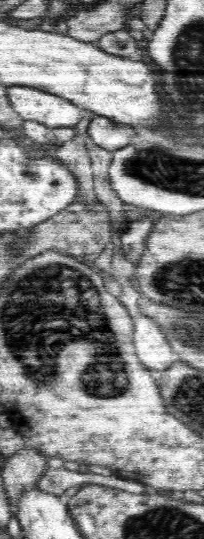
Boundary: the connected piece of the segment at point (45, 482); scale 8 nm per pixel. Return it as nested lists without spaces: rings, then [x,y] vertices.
[[[48,468],[45,474],[37,480],[34,488],[42,489],[46,493],[58,496],[58,498],[64,498],[66,490],[72,486],[96,484],[96,480],[98,480],[98,474],[70,472],[64,468],[59,470]]]

